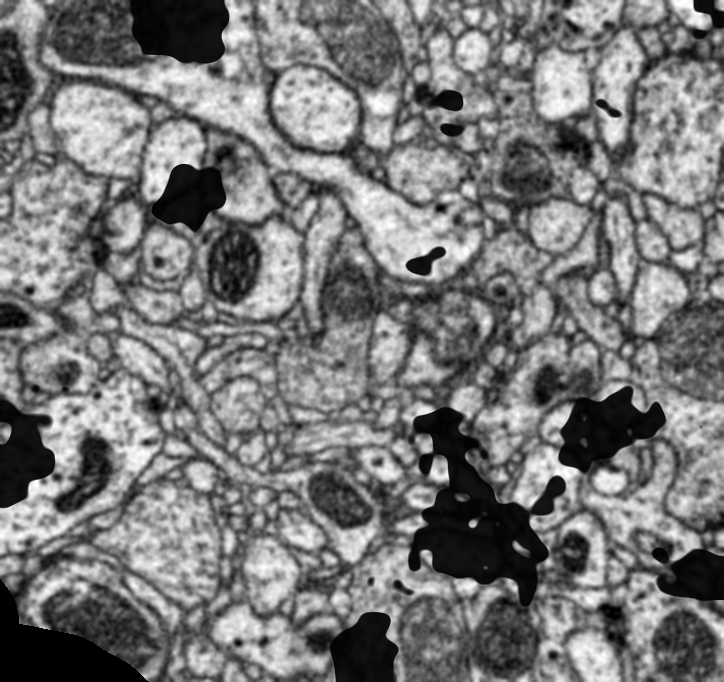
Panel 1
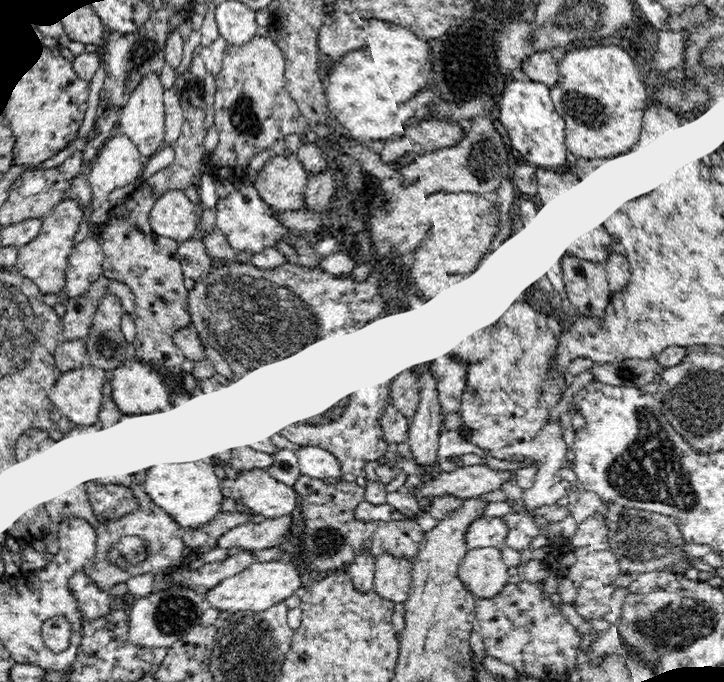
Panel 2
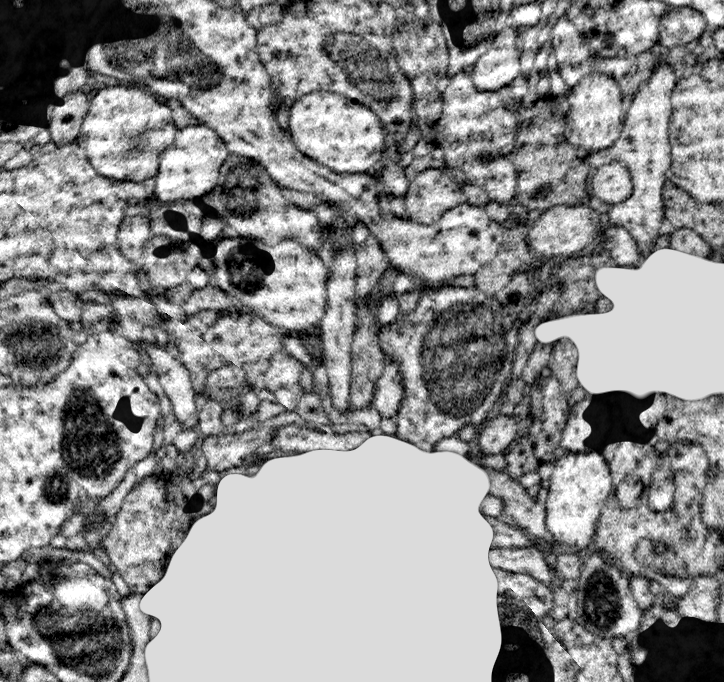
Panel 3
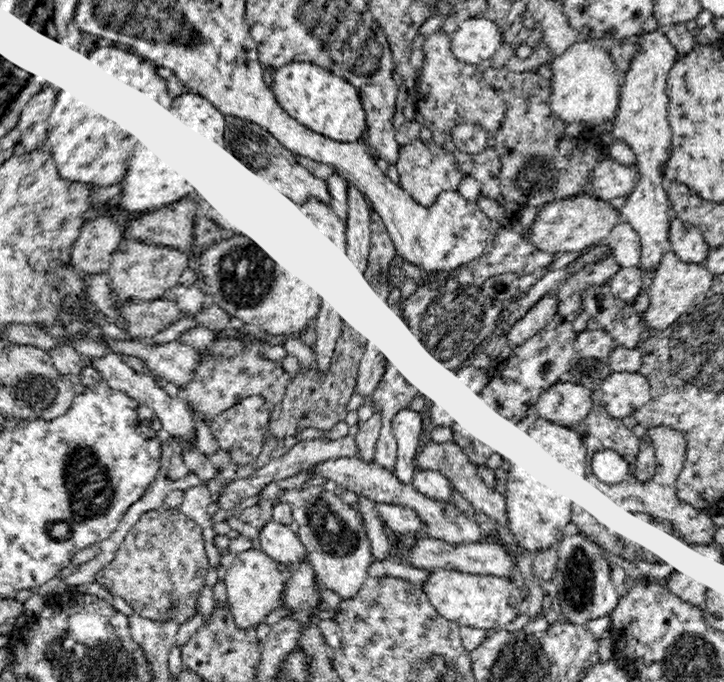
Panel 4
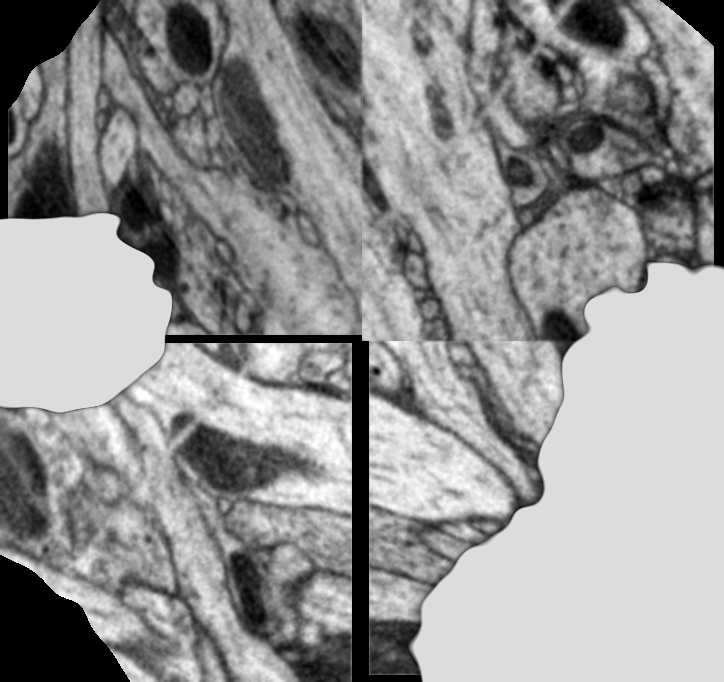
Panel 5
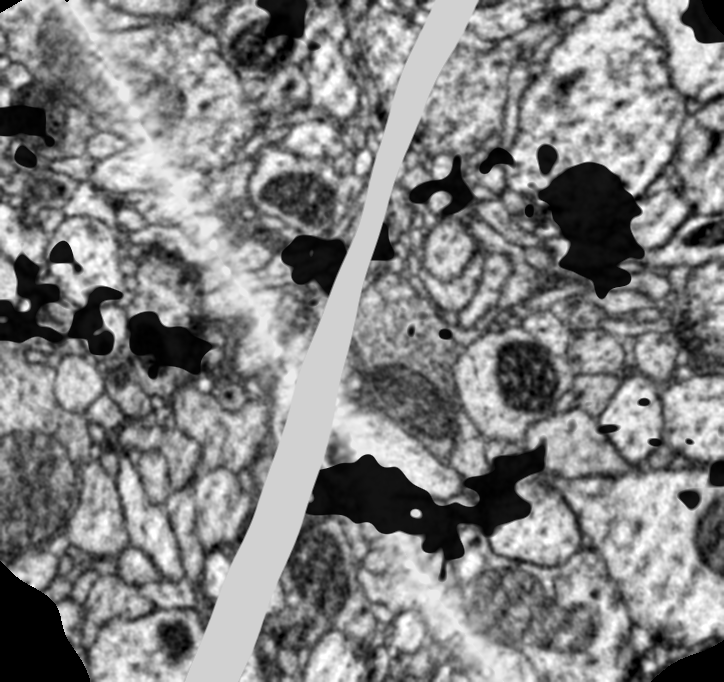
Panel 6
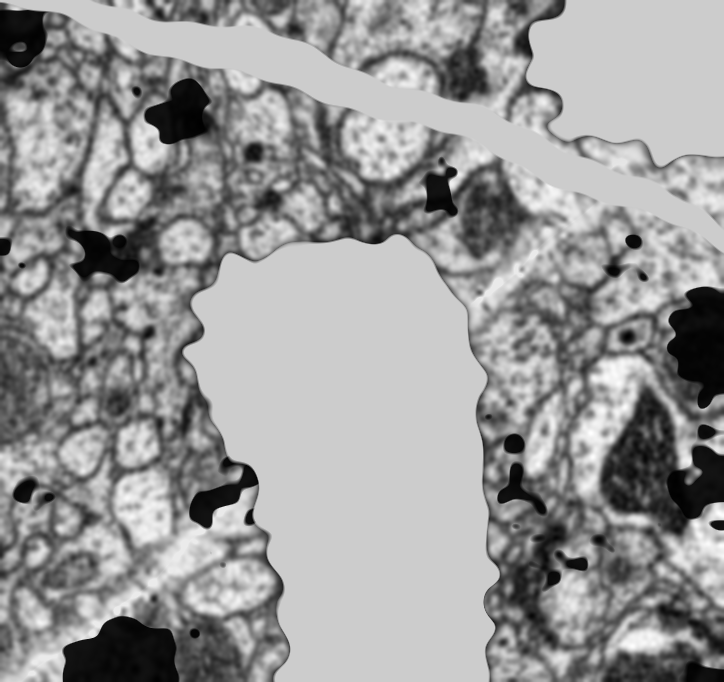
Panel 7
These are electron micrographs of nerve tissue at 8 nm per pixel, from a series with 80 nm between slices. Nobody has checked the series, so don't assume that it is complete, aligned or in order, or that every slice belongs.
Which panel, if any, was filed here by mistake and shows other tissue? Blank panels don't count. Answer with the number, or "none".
5

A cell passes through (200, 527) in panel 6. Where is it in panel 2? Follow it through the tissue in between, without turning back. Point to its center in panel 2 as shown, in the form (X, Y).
(174, 216)

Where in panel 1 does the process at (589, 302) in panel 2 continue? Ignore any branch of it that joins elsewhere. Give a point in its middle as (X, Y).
(163, 255)

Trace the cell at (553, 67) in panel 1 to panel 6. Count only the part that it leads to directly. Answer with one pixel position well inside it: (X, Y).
(330, 671)

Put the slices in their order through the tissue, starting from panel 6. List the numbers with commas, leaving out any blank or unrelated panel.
6, 1, 4, 3, 7, 2

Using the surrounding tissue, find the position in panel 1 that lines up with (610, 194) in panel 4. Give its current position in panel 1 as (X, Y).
(585, 196)

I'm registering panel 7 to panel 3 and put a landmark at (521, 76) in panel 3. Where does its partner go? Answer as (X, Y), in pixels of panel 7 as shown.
(216, 83)

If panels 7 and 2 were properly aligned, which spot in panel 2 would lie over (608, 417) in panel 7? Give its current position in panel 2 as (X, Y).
(611, 437)

